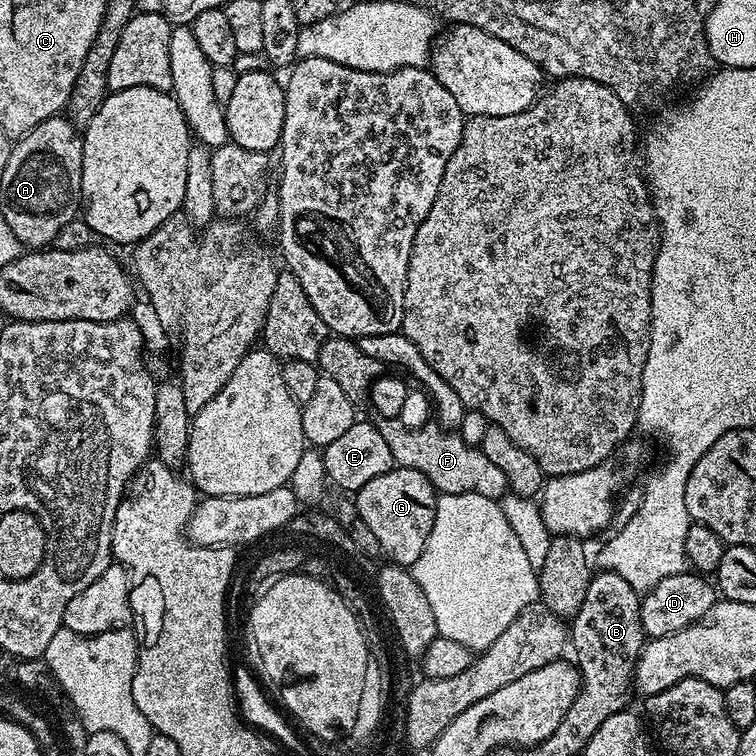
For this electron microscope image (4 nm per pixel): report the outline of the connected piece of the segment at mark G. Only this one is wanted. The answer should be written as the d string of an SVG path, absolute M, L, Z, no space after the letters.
M394 466L386 474L366 482L355 493L354 503L362 522L370 526L370 534L378 538L380 551L393 564L411 566L424 553L426 538L434 526L437 490L418 470Z

